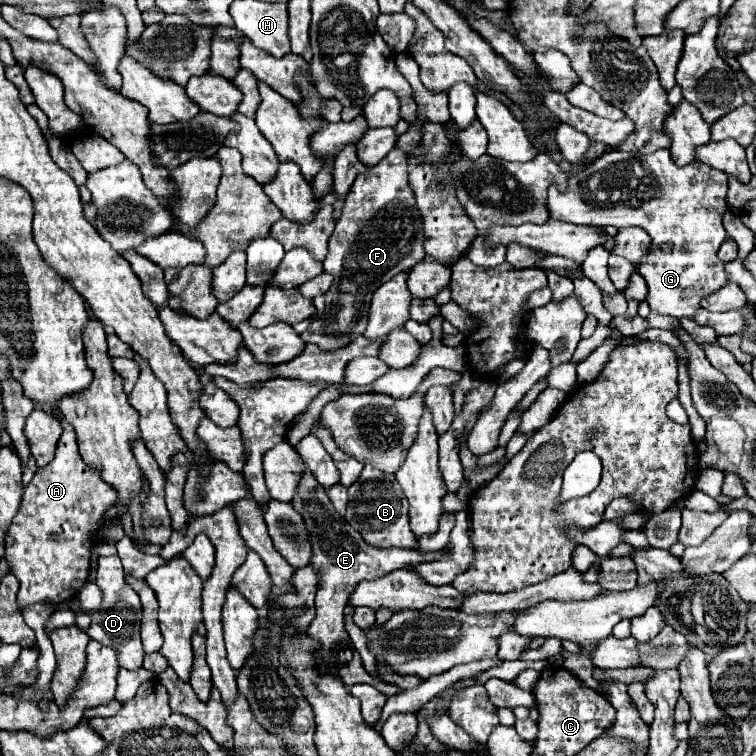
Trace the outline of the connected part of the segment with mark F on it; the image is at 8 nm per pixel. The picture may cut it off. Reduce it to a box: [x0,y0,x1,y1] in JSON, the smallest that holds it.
[300,149,424,351]

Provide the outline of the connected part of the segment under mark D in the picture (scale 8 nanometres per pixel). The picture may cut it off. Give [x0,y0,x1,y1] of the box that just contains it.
[88,557,144,669]

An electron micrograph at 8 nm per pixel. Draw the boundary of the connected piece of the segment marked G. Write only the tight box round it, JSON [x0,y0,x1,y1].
[548,149,728,319]

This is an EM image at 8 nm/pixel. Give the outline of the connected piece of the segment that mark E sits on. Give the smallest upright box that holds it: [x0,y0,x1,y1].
[292,473,440,685]

